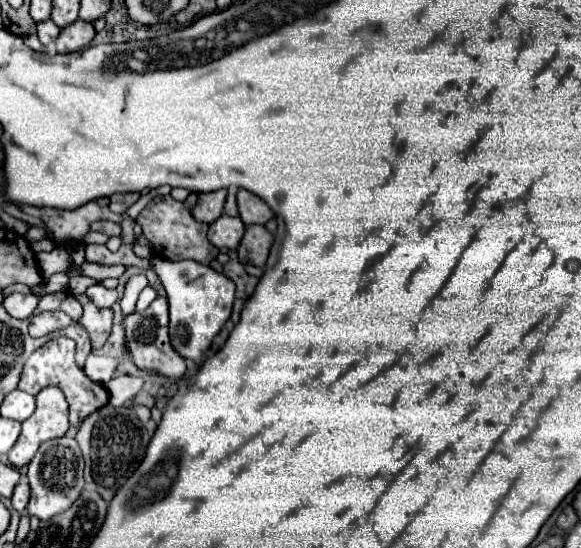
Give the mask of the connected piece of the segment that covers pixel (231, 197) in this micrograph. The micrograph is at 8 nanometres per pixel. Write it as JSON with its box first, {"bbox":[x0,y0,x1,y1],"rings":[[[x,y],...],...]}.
{"bbox":[224,186,238,216],"rings":[[[230,186],[230,188],[228,188],[228,198],[226,198],[226,204],[224,204],[224,214],[228,214],[228,216],[238,216],[236,192],[238,192],[236,186]]]}

